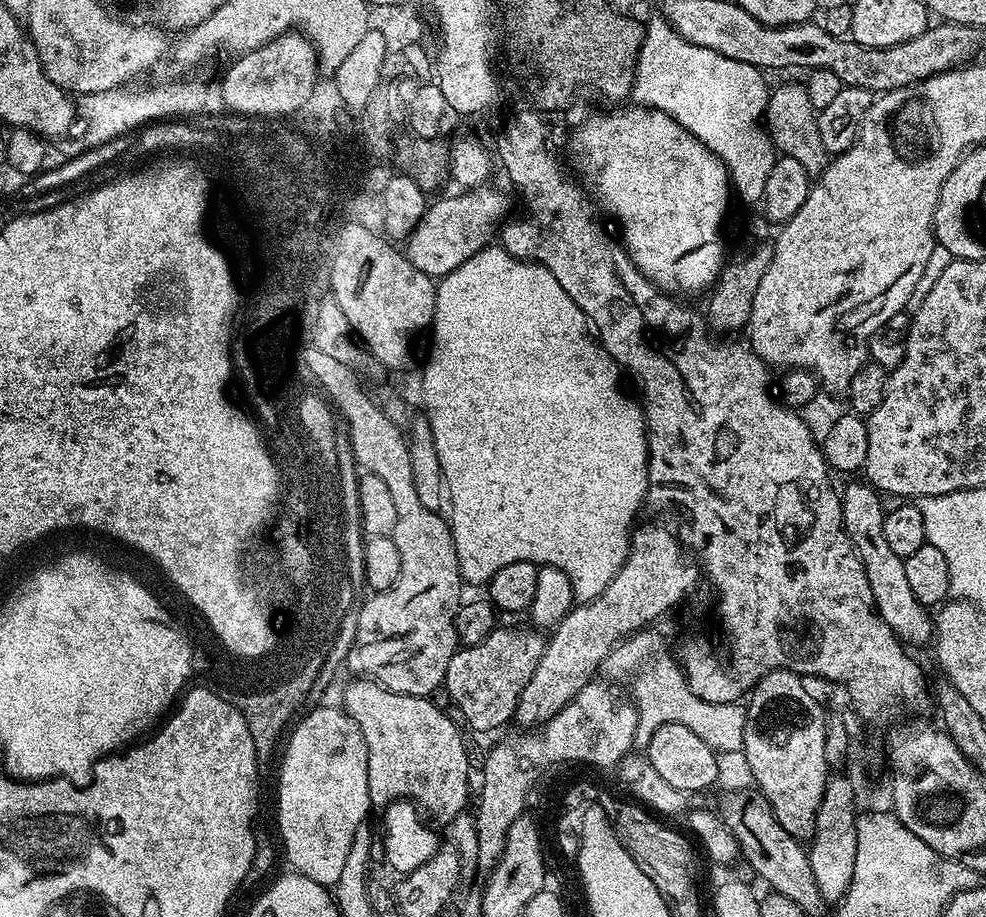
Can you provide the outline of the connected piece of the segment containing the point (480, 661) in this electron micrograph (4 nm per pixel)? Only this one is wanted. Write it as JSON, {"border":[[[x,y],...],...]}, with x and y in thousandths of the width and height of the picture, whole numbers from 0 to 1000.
{"border":[[[505,683],[489,700],[476,707],[468,706],[452,726],[448,749],[454,754],[459,769],[471,780],[471,785],[483,798],[499,798],[518,786],[523,780],[525,761],[538,744],[538,735],[550,718],[554,694],[543,684],[511,685]]]}

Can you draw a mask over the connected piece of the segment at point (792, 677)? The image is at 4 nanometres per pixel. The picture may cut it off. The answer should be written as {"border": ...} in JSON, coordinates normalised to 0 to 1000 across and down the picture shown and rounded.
{"border":[[[797,728],[776,733],[757,763],[758,781],[753,817],[753,824],[767,850],[766,858],[778,870],[789,896],[793,896],[798,907],[808,914],[823,913],[835,862],[842,847],[842,827],[838,822],[838,800],[842,785],[836,782],[835,770],[815,751],[814,745],[816,743],[808,734],[800,733]]]}

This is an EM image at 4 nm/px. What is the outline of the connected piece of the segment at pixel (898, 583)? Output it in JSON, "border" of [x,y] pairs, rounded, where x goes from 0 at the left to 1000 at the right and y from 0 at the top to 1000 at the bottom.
{"border":[[[860,528],[852,537],[852,555],[856,566],[856,577],[878,622],[878,635],[882,635],[882,648],[888,658],[888,667],[907,687],[907,691],[918,703],[937,702],[946,697],[947,676],[942,664],[927,652],[927,643],[919,636],[919,622],[914,607],[903,600],[895,582],[899,550],[896,550],[894,538],[883,528]]]}

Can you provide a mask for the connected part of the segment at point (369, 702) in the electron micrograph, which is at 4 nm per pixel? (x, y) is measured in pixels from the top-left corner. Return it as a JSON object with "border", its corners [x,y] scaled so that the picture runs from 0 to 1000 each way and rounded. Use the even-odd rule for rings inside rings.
{"border":[[[357,739],[349,750],[347,771],[363,792],[373,819],[373,856],[375,875],[389,883],[399,874],[417,874],[422,881],[435,885],[444,897],[457,900],[461,890],[468,889],[475,877],[475,820],[460,786],[451,773],[440,770],[432,759],[413,759],[397,755],[372,739]]]}

